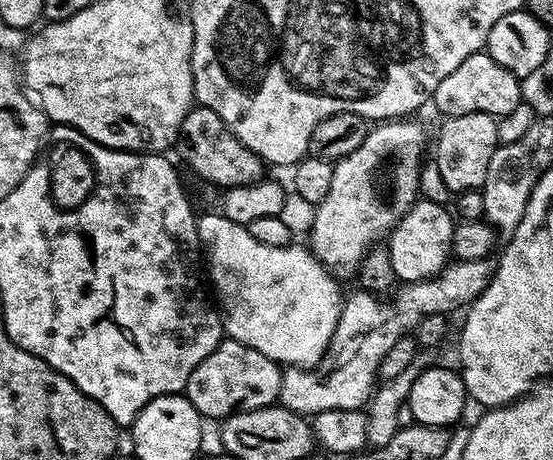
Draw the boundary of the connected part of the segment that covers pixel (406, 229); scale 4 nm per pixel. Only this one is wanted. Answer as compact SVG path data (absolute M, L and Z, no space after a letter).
M418 200L412 205L410 212L406 212L406 216L392 230L386 242L394 272L401 283L421 282L433 278L448 265L453 257L453 225L454 218L447 205L427 200Z

